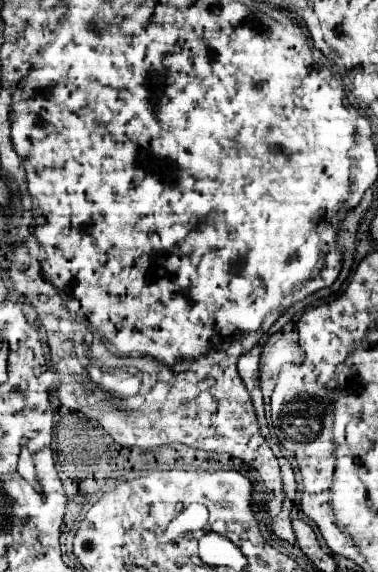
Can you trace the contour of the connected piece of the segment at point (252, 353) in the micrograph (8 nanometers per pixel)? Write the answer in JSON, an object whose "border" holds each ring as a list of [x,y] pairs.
{"border":[[[257,344],[257,346],[253,346],[251,350],[247,350],[245,354],[241,354],[241,358],[239,358],[239,374],[241,374],[241,378],[243,378],[245,386],[247,386],[247,390],[251,392],[261,434],[263,434],[263,436],[269,436],[267,420],[265,420],[265,410],[263,410],[263,396],[261,396],[261,388],[259,385],[259,354],[261,354],[261,349],[261,344]]]}

